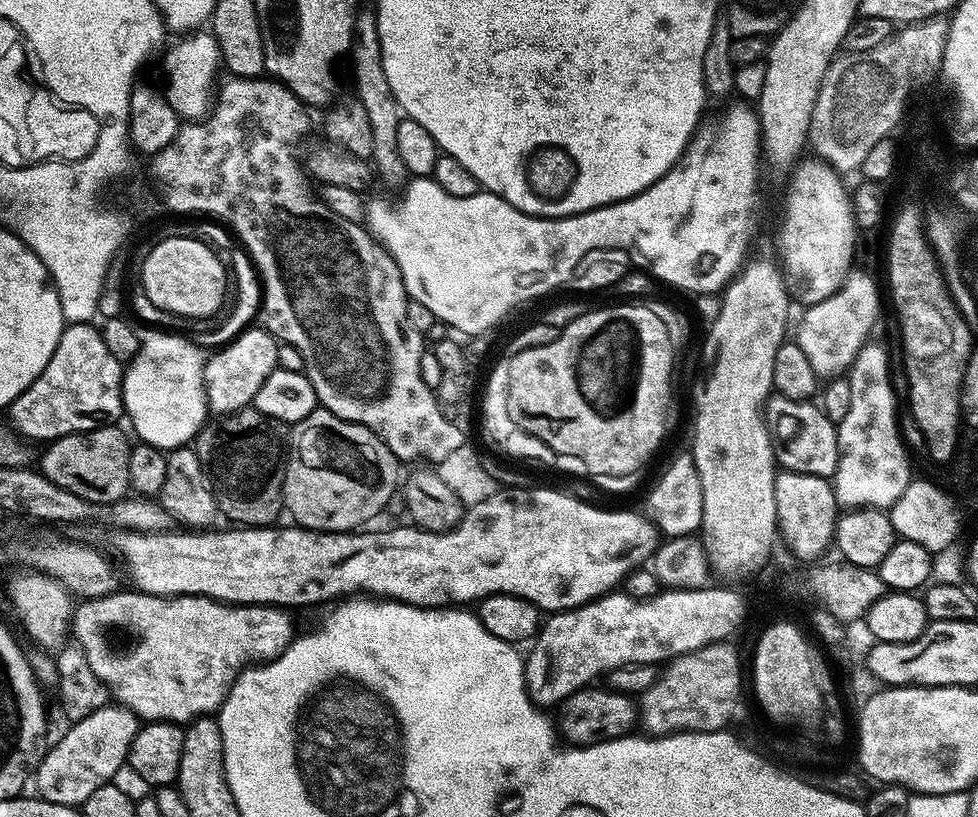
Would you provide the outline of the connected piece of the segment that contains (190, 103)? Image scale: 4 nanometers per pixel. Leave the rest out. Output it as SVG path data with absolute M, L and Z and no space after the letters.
M206 30L187 33L177 40L180 41L167 52L164 60L164 74L167 82L166 86L164 85L164 93L171 108L180 119L196 122L203 119L212 108L214 80L222 64L220 47L215 36Z

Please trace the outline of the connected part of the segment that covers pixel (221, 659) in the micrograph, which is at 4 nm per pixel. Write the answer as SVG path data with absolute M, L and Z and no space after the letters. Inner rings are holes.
M135 590L120 591L113 591L107 596L88 598L75 605L74 640L86 654L86 660L90 662L90 668L94 670L94 674L98 674L104 684L107 685L109 693L144 722L167 720L169 724L184 726L201 716L215 713L224 703L224 699L228 697L232 683L240 677L245 668L255 665L257 662L275 660L276 657L286 651L294 639L292 620L288 617L291 615L285 609L270 604L223 604L220 600L211 600L209 596L150 596L145 592ZM114 652L116 652L116 666L114 664L102 664L102 662L108 662L106 658L110 658L110 656L114 660Z

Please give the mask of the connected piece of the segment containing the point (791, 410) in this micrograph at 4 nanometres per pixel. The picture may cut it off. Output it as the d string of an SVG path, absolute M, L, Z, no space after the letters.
M773 395L766 405L766 423L772 433L781 469L825 478L835 477L842 449L836 436L837 425L827 416L823 407L806 400L788 400Z

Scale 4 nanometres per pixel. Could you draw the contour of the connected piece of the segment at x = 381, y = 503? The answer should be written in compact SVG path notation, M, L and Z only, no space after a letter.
M318 406L314 411L309 414L306 418L302 418L300 424L293 424L290 428L290 447L288 449L288 465L284 471L284 494L282 497L283 507L293 516L295 523L301 528L309 528L315 532L355 532L357 530L363 529L364 524L367 520L372 520L388 503L392 500L392 495L397 495L398 485L402 480L402 468L401 461L396 459L396 455L389 450L382 441L375 436L372 431L366 426L361 424L355 424L349 420L343 420L335 416L332 411L323 406Z

